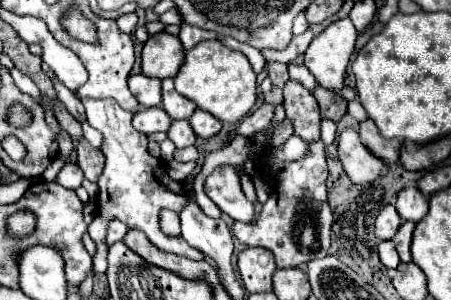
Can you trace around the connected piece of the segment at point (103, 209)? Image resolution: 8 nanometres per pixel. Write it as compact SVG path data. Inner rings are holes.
M81 99L81 103L83 103L85 113L87 113L87 123L91 127L95 127L97 131L101 131L101 135L105 137L101 151L107 159L105 169L97 181L97 185L99 185L99 195L97 195L99 211L97 211L95 221L89 225L89 235L97 243L97 253L93 257L95 273L107 271L109 246L105 245L105 231L107 231L111 219L121 219L129 227L139 227L147 235L147 239L157 249L161 249L165 253L183 255L183 257L195 259L195 261L205 259L201 255L201 251L189 247L181 237L167 237L159 227L159 211L161 209L173 209L179 213L181 207L185 207L185 201L189 201L189 199L187 199L183 185L173 181L167 175L167 169L163 167L165 163L147 151L147 137L131 125L133 113L123 109L115 99L103 99L103 101Z

